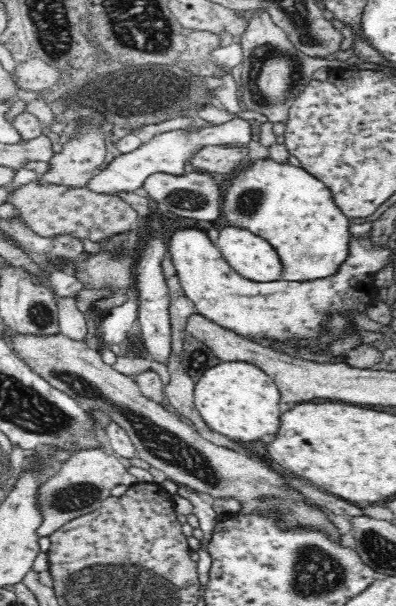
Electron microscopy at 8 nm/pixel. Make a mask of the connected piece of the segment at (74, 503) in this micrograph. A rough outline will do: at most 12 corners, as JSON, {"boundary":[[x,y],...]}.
{"boundary":[[76,450],[42,482],[38,536],[95,512],[118,484],[116,454]]}

